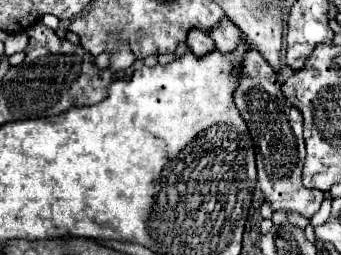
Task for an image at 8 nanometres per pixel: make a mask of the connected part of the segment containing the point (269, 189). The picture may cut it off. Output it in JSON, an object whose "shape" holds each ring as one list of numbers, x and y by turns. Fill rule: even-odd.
{"shape":[[248,50,240,68,240,86,234,94,236,106,242,118,248,124,256,146,256,166,258,166,258,186,264,192,264,198,272,202,272,210,300,212,306,218,312,218,324,194,320,190,308,190,302,186,302,166,306,158,304,138,302,138,302,114,284,98,278,74,272,66,260,56,258,50]]}

